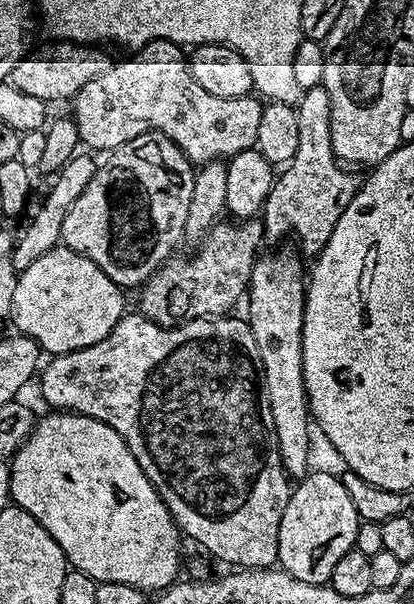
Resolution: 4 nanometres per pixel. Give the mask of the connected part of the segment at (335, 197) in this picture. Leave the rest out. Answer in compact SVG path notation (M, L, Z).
M323 86L311 87L303 92L294 106L298 117L298 150L281 170L284 172L281 175L279 172L272 180L272 188L262 212L264 237L269 244L276 245L287 240L284 239L287 235L293 235L299 250L305 256L315 257L320 254L326 241L330 241L330 233L334 233L338 217L346 213L346 205L350 205L350 201L354 201L359 193L362 179L355 175L355 170L349 169L332 154L332 145L326 134L326 96Z

